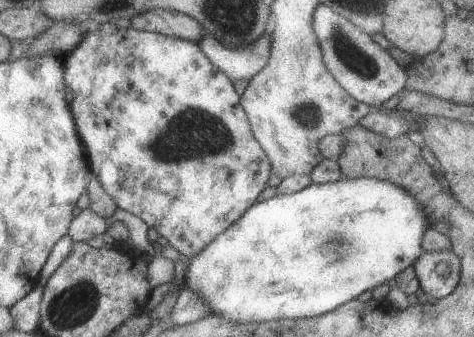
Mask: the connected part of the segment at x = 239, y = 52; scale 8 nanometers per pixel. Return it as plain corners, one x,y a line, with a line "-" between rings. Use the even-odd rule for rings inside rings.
271,29
269,31
256,42
244,45
243,47
237,47
236,49
227,47
219,38
216,38
214,34
206,30
204,30
204,36
198,43
212,61
212,64
215,64
217,69
223,70
234,82
244,79
248,79
250,82
250,80
269,64
269,60
271,59

